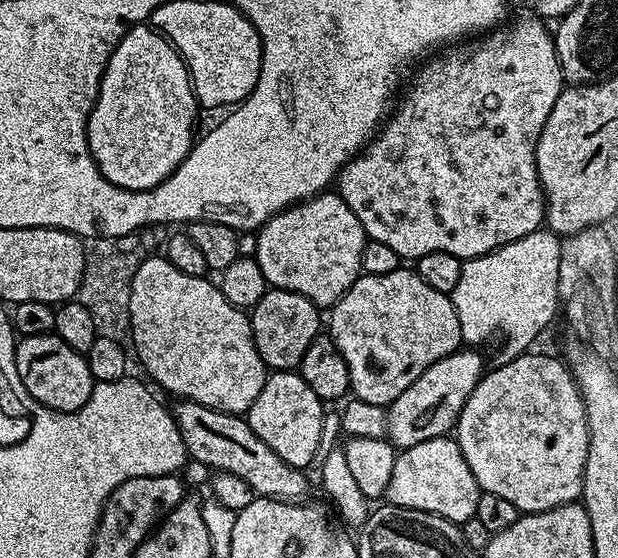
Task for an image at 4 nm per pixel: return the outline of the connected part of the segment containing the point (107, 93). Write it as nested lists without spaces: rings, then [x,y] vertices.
[[[134,27],[125,32],[112,52],[88,118],[87,138],[97,169],[113,185],[145,192],[188,159],[191,147],[185,142],[187,132],[177,126],[189,124],[191,112],[199,112],[199,105],[191,100],[195,94],[189,70],[181,70],[181,65],[163,36]]]

